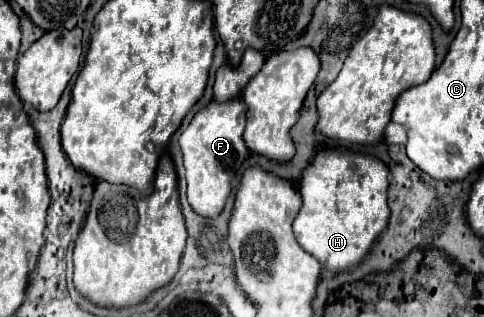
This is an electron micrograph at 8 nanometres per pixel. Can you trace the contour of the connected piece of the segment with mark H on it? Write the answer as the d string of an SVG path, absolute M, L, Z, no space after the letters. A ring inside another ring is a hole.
M347 150L317 152L313 162L305 168L299 180L303 206L293 222L293 230L297 242L313 254L325 270L337 274L357 266L385 230L389 222L389 180L385 186L383 176L387 174L389 170L379 158L351 154Z

